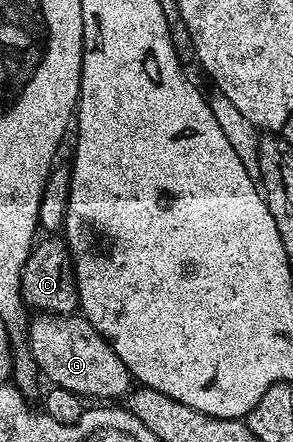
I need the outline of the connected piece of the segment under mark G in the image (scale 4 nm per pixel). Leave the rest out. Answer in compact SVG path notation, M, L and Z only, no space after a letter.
M39 313L30 318L29 357L34 357L33 365L53 385L68 388L68 392L81 394L83 399L102 398L98 400L125 399L132 389L132 379L124 360L116 356L106 338L88 319L72 314Z

